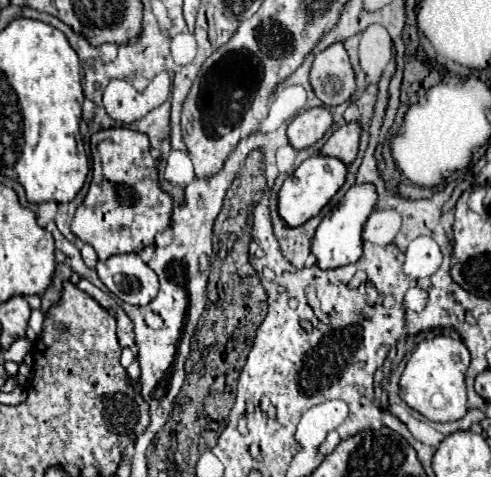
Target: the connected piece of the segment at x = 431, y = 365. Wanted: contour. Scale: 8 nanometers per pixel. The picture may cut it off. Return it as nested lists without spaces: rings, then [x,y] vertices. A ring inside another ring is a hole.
[[[444,333],[423,339],[418,343],[400,379],[400,397],[408,407],[422,413],[428,421],[439,423],[458,421],[466,415],[466,369],[470,352],[458,338]]]

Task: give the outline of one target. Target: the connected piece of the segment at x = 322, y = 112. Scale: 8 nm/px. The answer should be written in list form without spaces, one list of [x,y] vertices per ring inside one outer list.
[[[314,107],[314,109],[302,111],[288,125],[288,133],[286,133],[288,143],[296,151],[306,149],[306,147],[314,145],[318,139],[322,139],[330,127],[332,127],[332,115],[326,109]]]

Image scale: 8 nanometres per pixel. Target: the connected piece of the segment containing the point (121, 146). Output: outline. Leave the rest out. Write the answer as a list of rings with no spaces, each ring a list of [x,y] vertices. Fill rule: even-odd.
[[[112,127],[92,135],[92,183],[86,199],[76,209],[72,233],[90,243],[100,261],[118,253],[140,253],[154,243],[156,233],[170,225],[172,199],[158,185],[156,161],[150,155],[150,143],[144,133]]]

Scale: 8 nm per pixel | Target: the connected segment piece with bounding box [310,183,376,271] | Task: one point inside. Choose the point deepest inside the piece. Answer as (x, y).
(338, 241)

